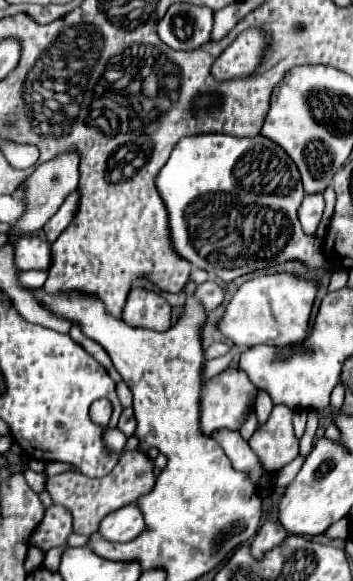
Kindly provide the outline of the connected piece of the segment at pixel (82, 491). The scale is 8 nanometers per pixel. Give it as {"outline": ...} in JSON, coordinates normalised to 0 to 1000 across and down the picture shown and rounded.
{"outline":[[[348,776],[337,783],[337,797],[320,804],[320,811],[286,824],[258,824],[224,811],[190,811],[173,818],[156,818],[133,828],[133,845],[156,869],[178,869],[207,886],[207,914],[218,921],[258,921],[280,914],[280,900],[297,886],[309,886],[326,876],[343,876],[365,866],[382,866],[399,852],[422,849],[439,835],[439,814],[433,814],[433,793],[405,776]]]}

